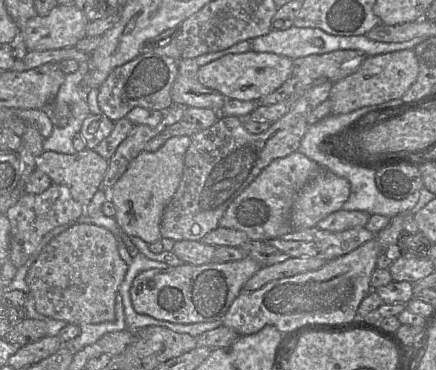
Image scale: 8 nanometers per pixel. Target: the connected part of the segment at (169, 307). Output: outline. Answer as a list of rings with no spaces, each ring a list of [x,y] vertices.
[[[250,257],[229,263],[204,265],[182,264],[167,269],[150,269],[138,274],[132,282],[130,298],[139,314],[178,324],[223,321],[246,282],[262,266]]]

